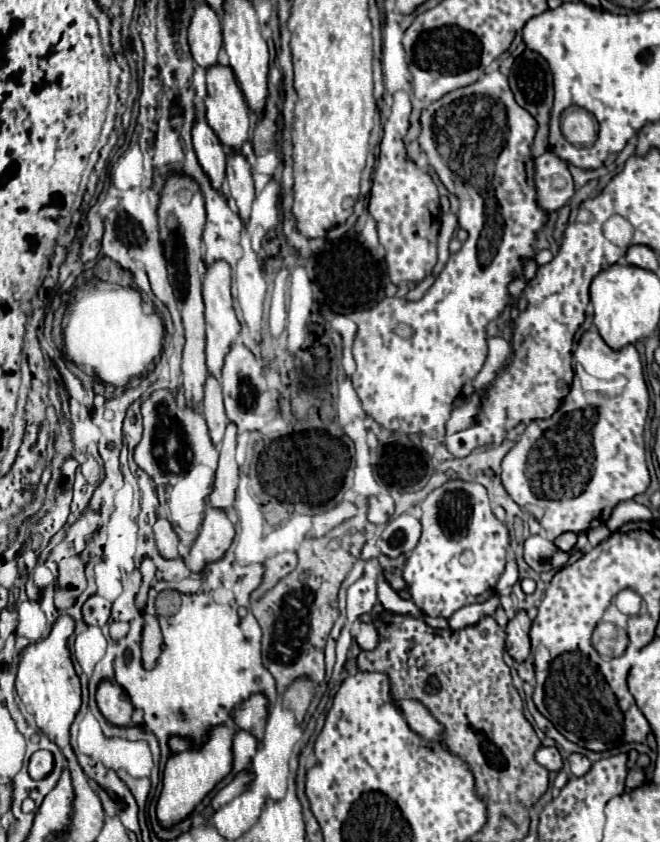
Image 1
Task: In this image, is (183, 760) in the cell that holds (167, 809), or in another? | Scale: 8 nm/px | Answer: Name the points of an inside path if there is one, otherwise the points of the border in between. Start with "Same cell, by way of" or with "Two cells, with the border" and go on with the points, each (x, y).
Same cell, by way of (174, 783)

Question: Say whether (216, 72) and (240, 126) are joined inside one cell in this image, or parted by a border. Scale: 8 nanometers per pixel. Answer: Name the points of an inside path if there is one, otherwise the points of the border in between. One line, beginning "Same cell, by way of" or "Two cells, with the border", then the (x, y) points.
Same cell, by way of (228, 96), (243, 121)

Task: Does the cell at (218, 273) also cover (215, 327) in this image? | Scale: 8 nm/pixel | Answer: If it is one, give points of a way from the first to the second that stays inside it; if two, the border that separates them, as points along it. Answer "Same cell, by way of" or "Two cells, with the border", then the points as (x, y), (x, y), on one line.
Same cell, by way of (218, 300)

